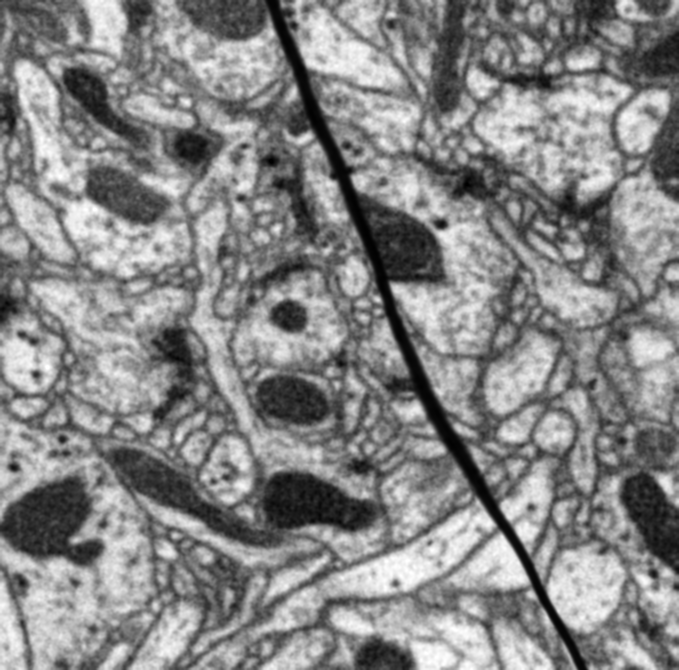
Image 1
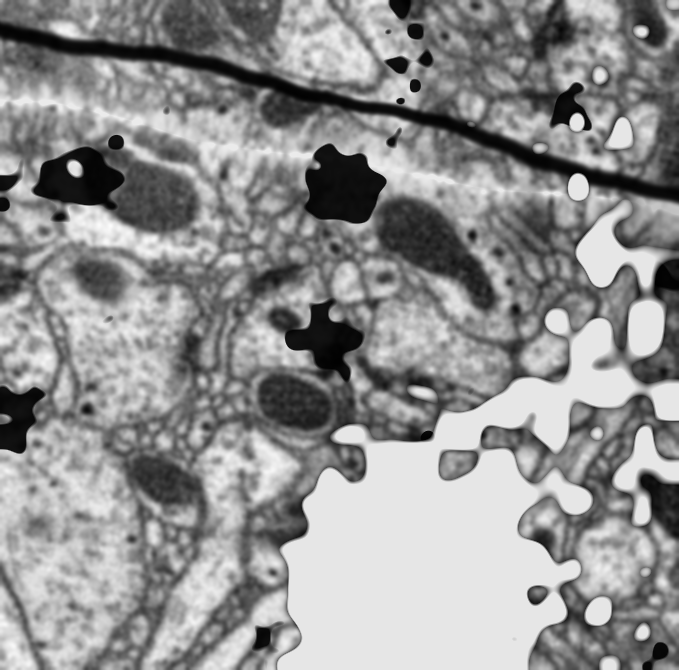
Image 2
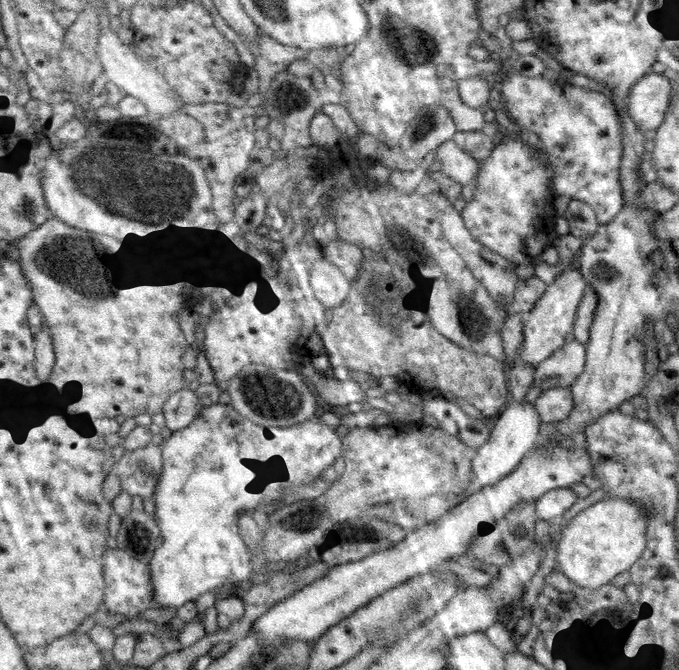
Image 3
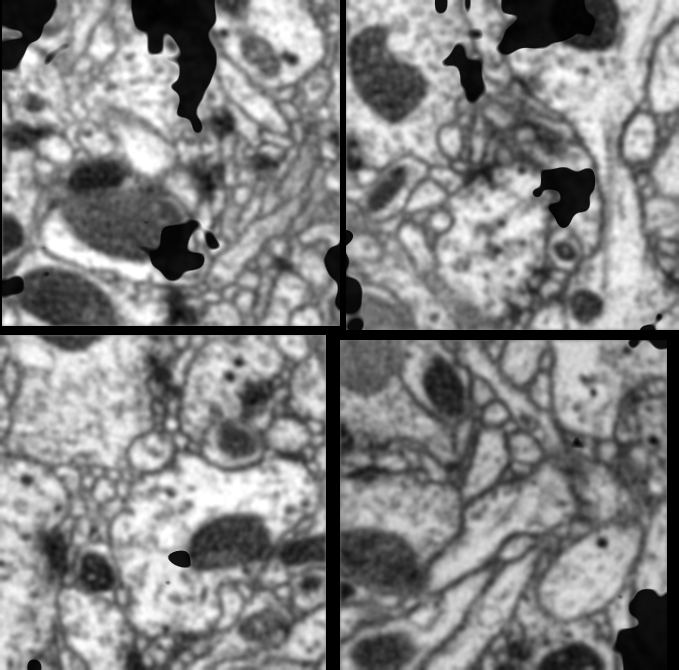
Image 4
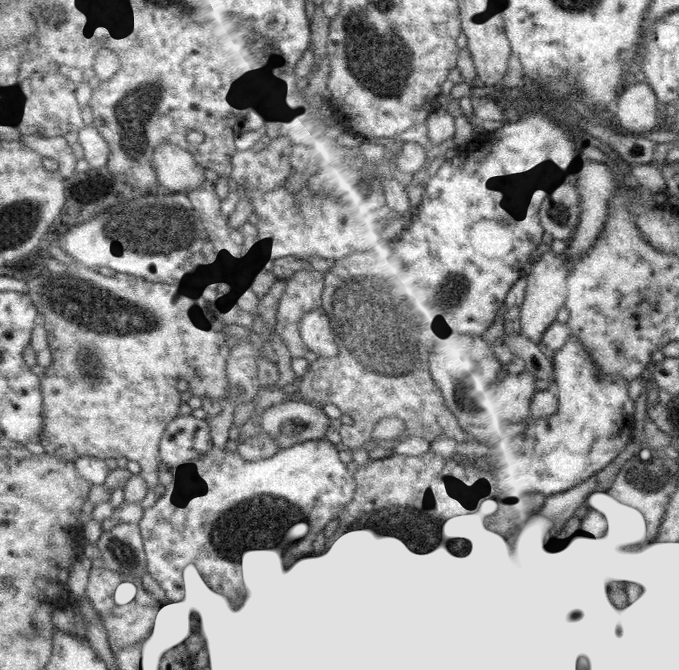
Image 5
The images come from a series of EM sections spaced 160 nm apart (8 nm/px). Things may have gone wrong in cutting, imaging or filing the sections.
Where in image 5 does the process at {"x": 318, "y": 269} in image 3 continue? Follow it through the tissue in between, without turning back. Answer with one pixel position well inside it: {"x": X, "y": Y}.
{"x": 317, "y": 331}

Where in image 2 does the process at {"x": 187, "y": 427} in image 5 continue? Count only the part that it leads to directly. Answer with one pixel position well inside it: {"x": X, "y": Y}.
{"x": 204, "y": 424}

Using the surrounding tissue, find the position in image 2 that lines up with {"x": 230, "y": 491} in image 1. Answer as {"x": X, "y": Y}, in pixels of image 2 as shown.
{"x": 233, "y": 488}

